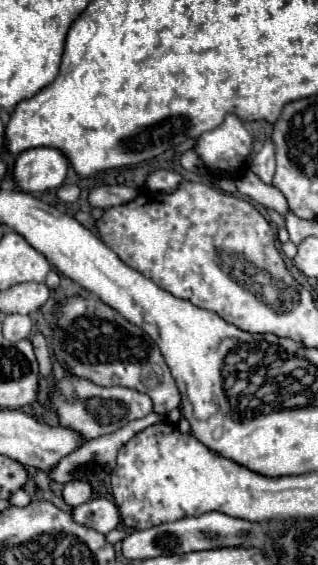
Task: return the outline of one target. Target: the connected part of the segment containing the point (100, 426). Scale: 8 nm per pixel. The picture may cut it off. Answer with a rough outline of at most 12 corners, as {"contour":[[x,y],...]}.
{"contour":[[65,378],[51,406],[93,440],[147,416],[147,394]]}

